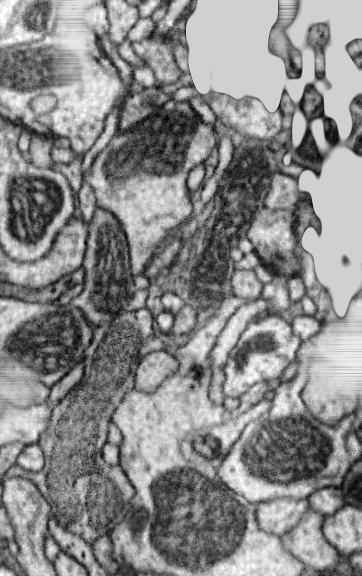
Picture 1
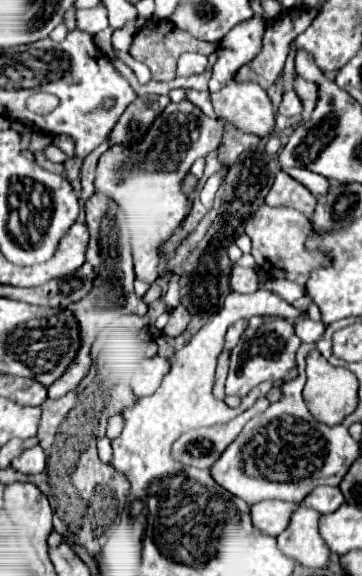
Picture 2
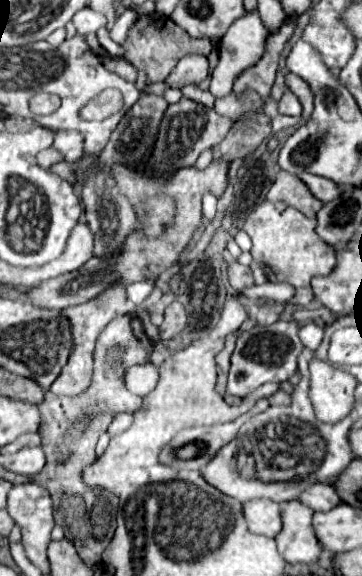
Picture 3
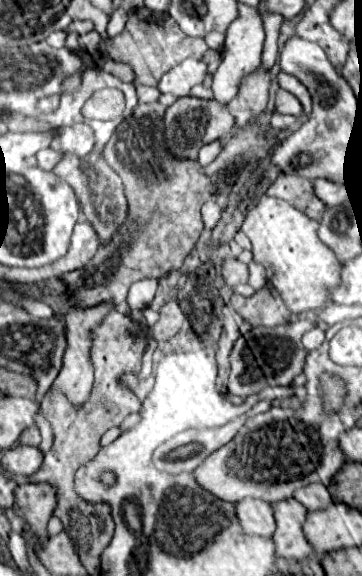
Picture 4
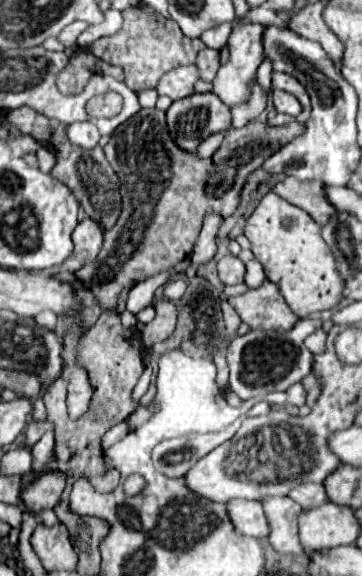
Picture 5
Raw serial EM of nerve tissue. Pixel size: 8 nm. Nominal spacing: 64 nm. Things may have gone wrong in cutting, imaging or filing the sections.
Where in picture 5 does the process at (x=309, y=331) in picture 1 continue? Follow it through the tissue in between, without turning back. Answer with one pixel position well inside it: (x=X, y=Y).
(x=317, y=343)

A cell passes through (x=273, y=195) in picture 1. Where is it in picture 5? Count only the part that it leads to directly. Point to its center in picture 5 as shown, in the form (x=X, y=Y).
(x=309, y=195)

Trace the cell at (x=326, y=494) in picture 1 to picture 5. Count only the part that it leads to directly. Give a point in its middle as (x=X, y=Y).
(x=309, y=495)

